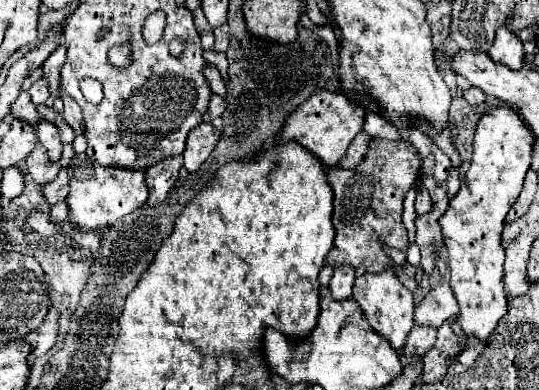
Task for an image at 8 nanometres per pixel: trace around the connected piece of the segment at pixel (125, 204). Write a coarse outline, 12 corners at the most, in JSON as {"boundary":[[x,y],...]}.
{"boundary":[[72,159],[66,201],[82,231],[148,199],[146,169]]}

